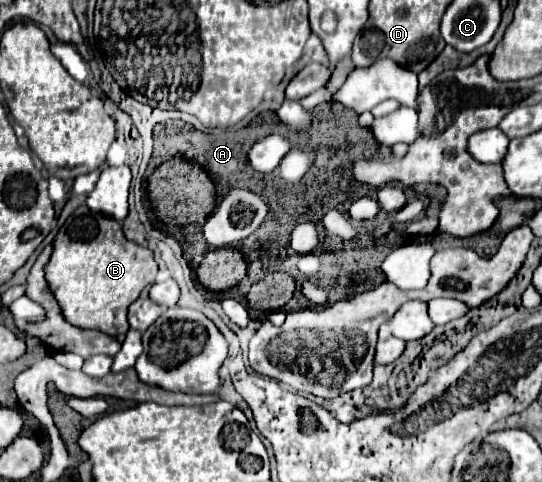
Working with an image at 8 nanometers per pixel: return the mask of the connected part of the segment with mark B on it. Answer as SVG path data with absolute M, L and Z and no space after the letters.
M94 212L94 240L72 240L62 228L54 238L54 252L44 270L56 300L60 300L62 314L70 324L118 336L128 332L126 310L146 286L154 284L158 264L154 252L130 242L114 218Z

